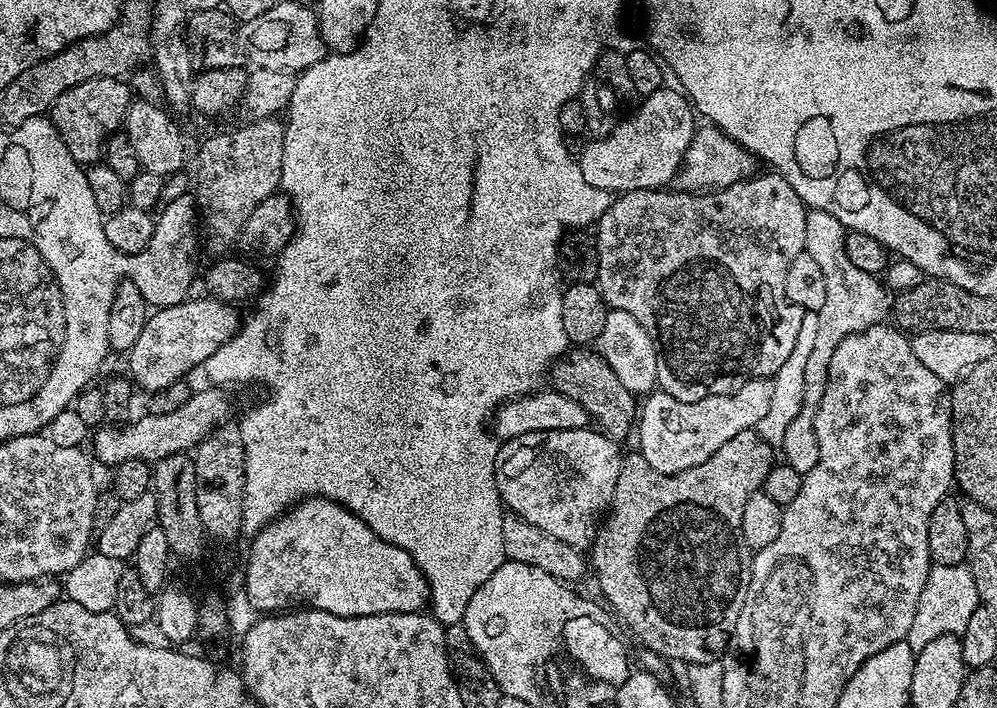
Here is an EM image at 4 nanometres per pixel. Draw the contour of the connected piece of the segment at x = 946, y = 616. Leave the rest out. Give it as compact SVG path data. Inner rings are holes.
M933 565L927 574L922 594L919 595L918 608L915 610L914 620L905 639L913 651L917 652L932 642L934 638L950 635L960 635L970 620L970 615L980 607L977 587L973 575L967 565L954 566Z

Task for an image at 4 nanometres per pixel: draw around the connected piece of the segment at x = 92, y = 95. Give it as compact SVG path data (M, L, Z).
M115 76L87 80L62 93L51 106L50 119L66 150L70 150L70 158L74 158L74 162L81 166L101 163L105 140L112 133L121 131L133 101L132 88Z

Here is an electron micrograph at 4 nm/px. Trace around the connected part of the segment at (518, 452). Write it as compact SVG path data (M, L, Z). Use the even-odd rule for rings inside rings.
M592 426L578 430L531 432L503 441L496 450L496 490L500 493L503 507L570 546L581 550L591 549L618 486L618 470L622 459L620 447L611 436Z

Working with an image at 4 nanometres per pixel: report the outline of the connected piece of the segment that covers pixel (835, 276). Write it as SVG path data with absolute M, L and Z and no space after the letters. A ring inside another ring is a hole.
M819 210L809 211L806 218L805 249L818 262L822 270L822 278L826 278L826 302L822 310L816 313L818 326L811 333L812 344L807 345L806 378L804 379L804 393L802 404L794 422L786 429L786 436L782 438L779 451L784 452L783 463L794 466L801 474L809 472L818 462L818 444L814 434L814 414L818 410L818 402L822 400L822 390L826 388L830 357L851 332L861 332L872 324L887 321L890 316L890 292L877 277L866 274L866 270L858 270L858 266L850 263L844 250L846 229L834 218L834 214Z

